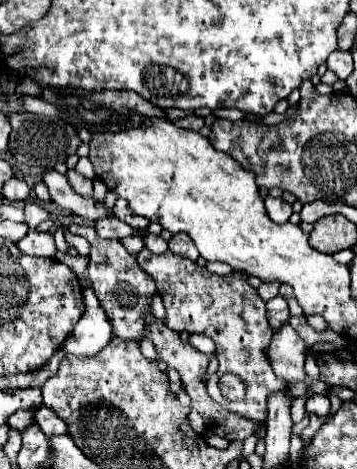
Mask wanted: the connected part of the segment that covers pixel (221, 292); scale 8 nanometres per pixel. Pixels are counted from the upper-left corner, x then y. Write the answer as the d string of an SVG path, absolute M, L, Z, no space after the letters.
M143 248L137 254L137 262L147 274L153 276L157 284L157 292L161 294L167 312L165 324L177 334L189 332L209 336L215 342L215 358L219 364L217 376L231 372L247 384L247 396L243 402L227 402L219 392L213 392L217 384L211 382L207 382L209 396L229 412L235 412L255 422L263 422L267 418L269 396L285 392L287 384L273 374L273 368L265 358L265 346L269 344L273 330L267 322L265 302L257 294L257 288L253 288L247 282L247 276L239 270L235 270L229 276L217 276L211 274L207 268L199 266L197 262L191 262L171 252L157 256Z

